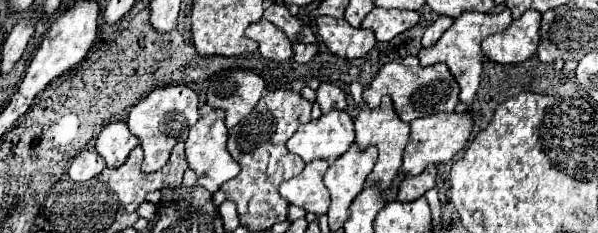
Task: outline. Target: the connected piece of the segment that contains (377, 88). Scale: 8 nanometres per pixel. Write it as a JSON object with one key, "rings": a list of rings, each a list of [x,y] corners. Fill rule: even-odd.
{"rings":[[[406,56],[402,60],[384,64],[378,70],[378,76],[370,88],[364,88],[364,100],[370,108],[376,108],[384,94],[390,94],[396,114],[404,122],[412,122],[422,116],[432,116],[436,112],[454,112],[456,104],[460,102],[460,86],[450,76],[450,70],[446,64],[434,64],[434,66],[422,66],[418,56]]]}

